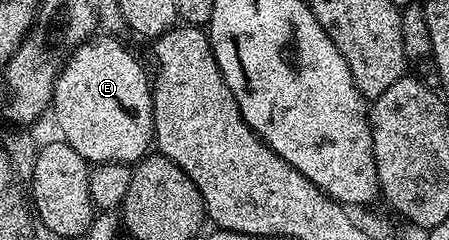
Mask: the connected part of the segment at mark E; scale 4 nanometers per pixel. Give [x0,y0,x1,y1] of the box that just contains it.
[51,34,155,165]

